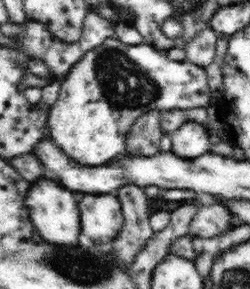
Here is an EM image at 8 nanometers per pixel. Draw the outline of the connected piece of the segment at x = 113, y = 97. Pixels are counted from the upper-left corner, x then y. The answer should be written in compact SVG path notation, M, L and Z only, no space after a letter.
M112 37L104 39L100 45L86 51L72 66L59 89L59 97L49 110L46 133L60 150L63 150L78 164L95 167L106 164L118 154L125 152L126 134L134 122L152 110L190 110L208 107L210 90L204 67L196 66L186 60L174 62L164 52L142 42L137 45L122 43Z

